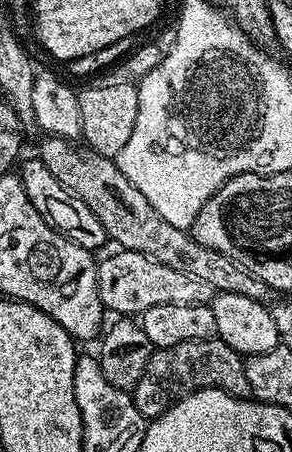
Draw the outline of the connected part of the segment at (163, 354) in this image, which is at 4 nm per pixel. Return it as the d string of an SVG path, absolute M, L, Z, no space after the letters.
M216 335L198 341L175 343L175 347L154 349L151 359L147 359L147 367L143 367L143 375L139 375L139 383L135 383L131 394L135 407L146 419L152 419L170 409L188 393L200 389L222 389L236 397L250 396L242 354L227 347L227 343L223 343Z

